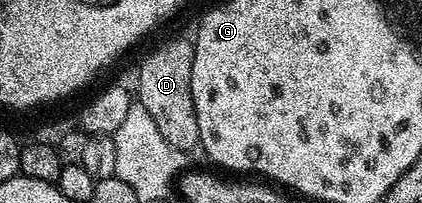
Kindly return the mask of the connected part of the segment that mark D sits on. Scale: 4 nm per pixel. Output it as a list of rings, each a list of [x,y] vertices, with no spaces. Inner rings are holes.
[[[187,38],[173,39],[170,43],[165,43],[162,47],[157,47],[141,63],[141,72],[137,75],[136,98],[147,113],[151,113],[151,118],[155,120],[155,125],[159,125],[159,133],[167,140],[167,145],[175,145],[175,149],[186,153],[192,152],[192,147],[199,144],[199,121],[195,117],[195,101],[191,97],[191,65],[193,64],[193,44]]]

